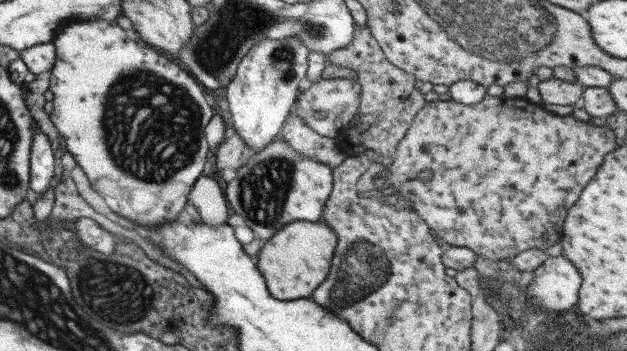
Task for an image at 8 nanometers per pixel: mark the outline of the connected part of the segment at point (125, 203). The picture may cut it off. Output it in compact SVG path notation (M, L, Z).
M96 20L66 24L55 34L51 43L54 46L55 61L48 71L49 90L53 94L51 100L52 112L50 112L48 118L57 132L64 137L65 150L72 155L76 165L84 172L91 188L101 196L112 212L133 224L150 228L154 225L175 220L178 212L186 204L192 184L204 168L206 152L209 148L204 136L204 127L206 122L210 121L214 111L202 96L203 91L200 84L184 68L170 62L168 56L161 54L150 46L141 46L132 42L132 40L128 40L124 30L115 21Z

